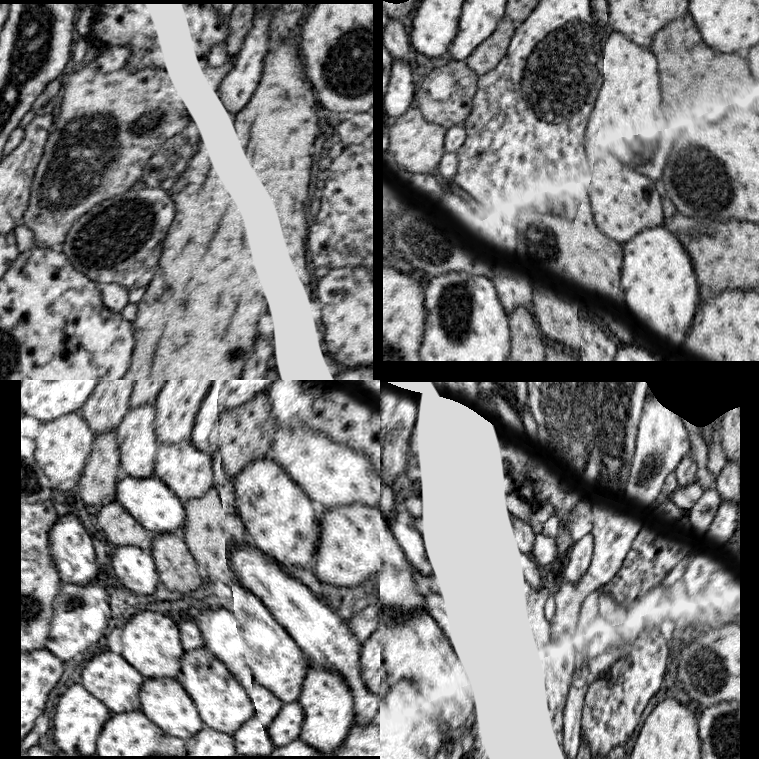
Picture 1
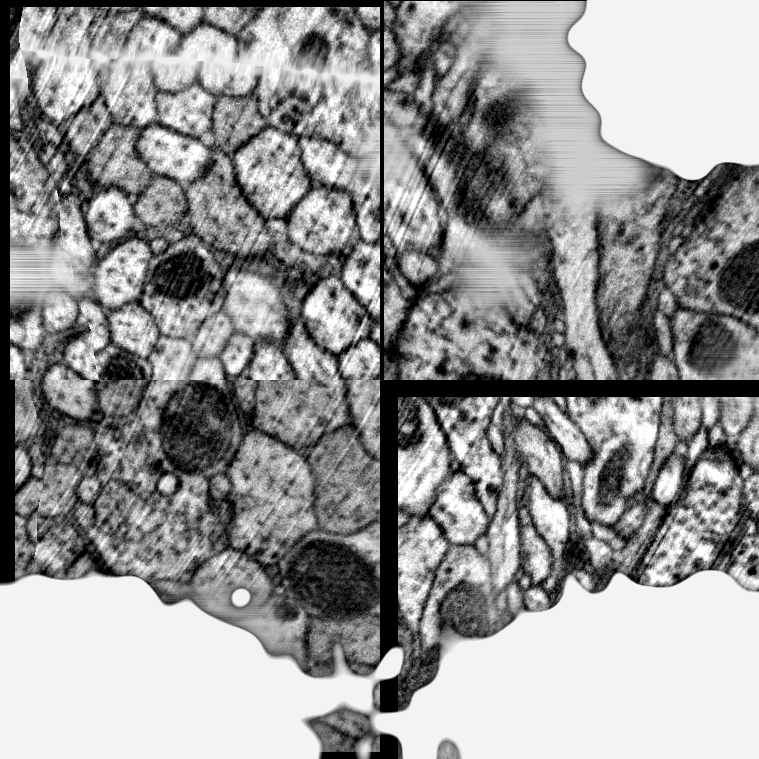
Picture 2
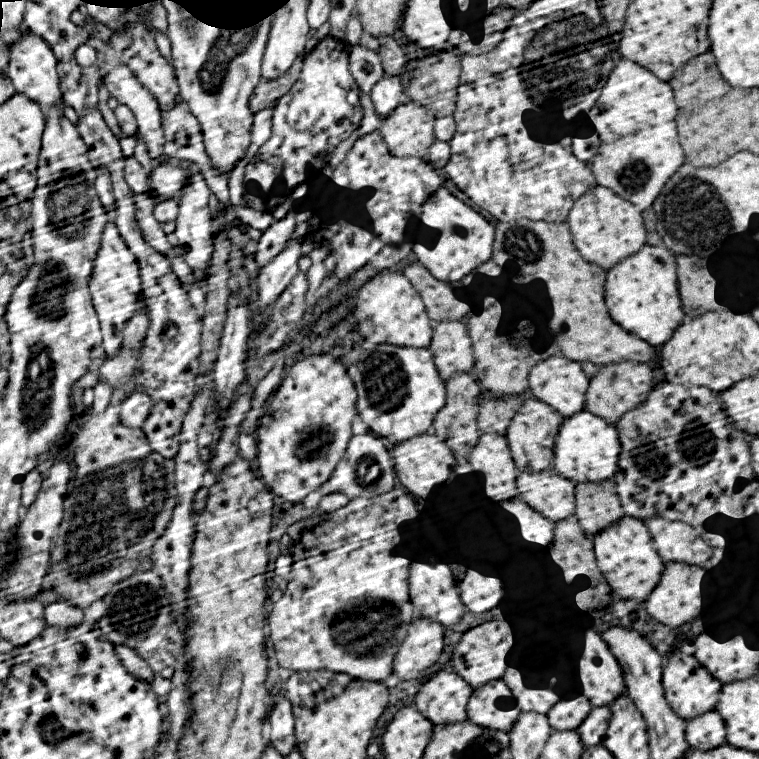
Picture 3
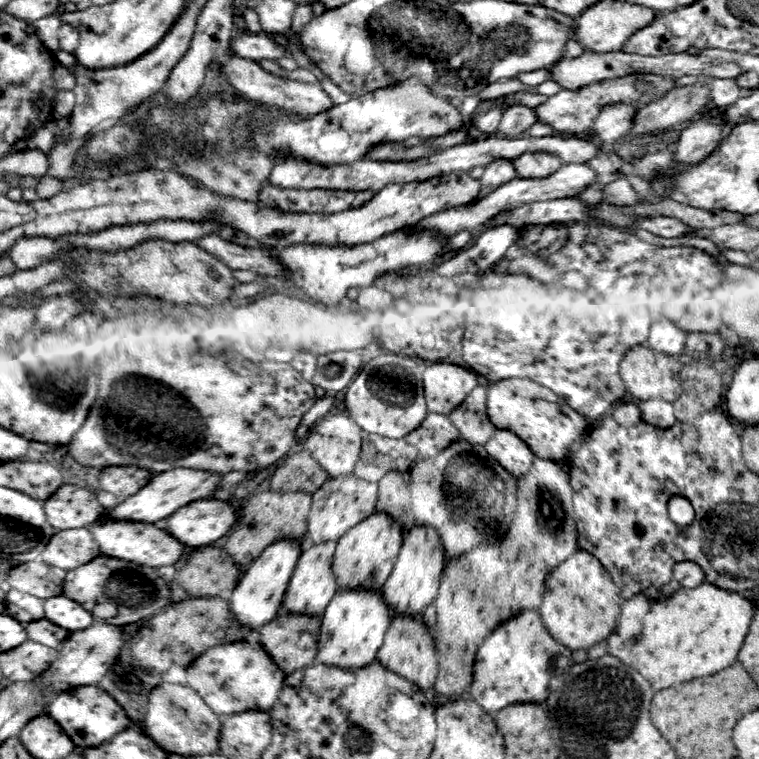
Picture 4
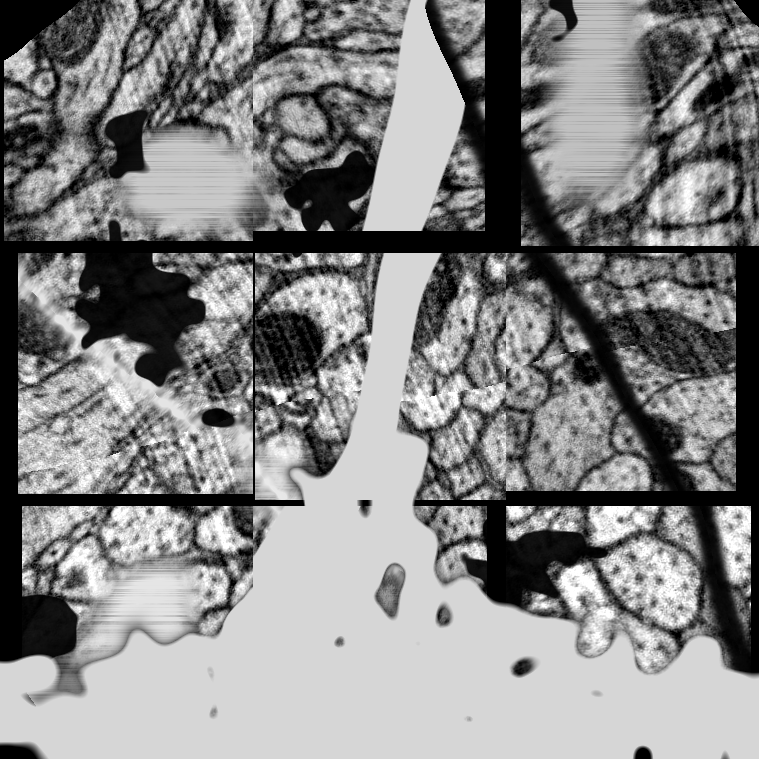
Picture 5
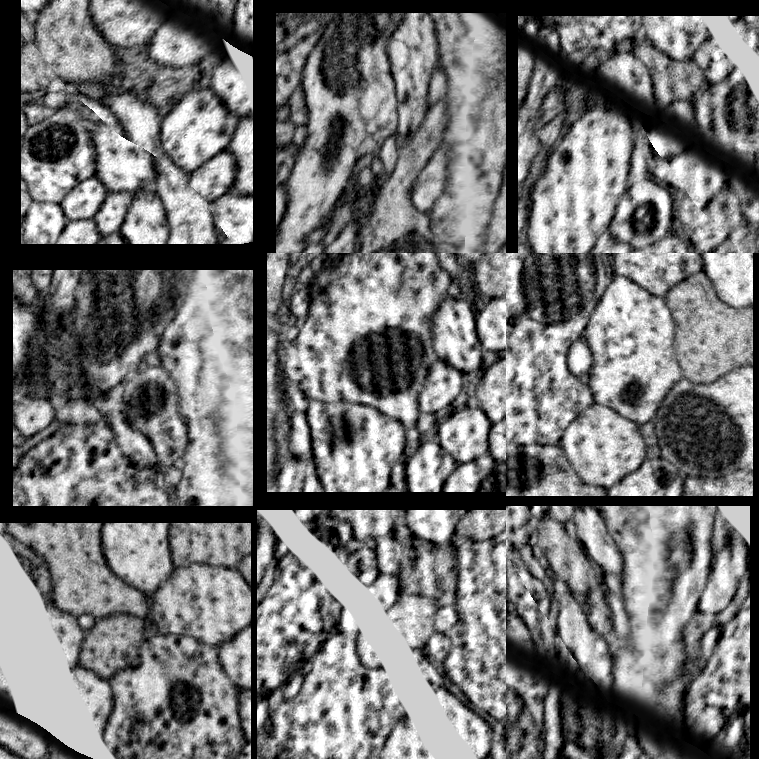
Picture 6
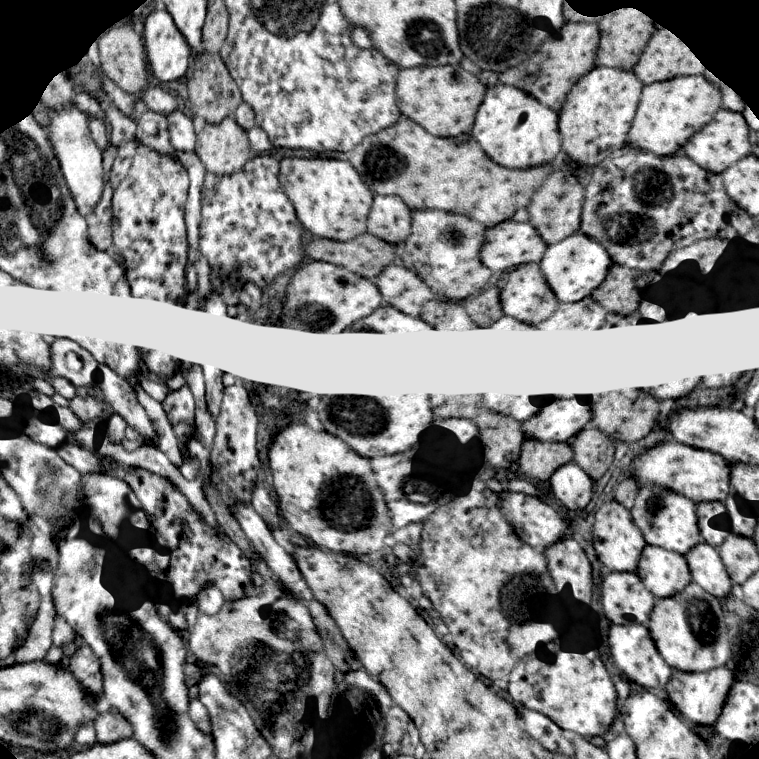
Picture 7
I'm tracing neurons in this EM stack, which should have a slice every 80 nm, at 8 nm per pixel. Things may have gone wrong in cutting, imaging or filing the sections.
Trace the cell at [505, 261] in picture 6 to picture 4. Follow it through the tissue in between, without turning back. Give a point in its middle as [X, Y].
[266, 518]

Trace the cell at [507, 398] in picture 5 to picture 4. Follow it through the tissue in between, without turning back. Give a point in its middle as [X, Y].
[508, 449]

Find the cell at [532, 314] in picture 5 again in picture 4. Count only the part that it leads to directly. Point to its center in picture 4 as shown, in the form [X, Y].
[533, 412]

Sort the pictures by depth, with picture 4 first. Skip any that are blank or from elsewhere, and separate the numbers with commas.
4, 2, 6, 3, 7, 1, 5

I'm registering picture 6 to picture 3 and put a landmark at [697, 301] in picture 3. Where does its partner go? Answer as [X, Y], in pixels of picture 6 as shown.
[182, 551]

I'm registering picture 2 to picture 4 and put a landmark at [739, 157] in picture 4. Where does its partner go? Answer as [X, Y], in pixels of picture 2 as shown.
[602, 414]

